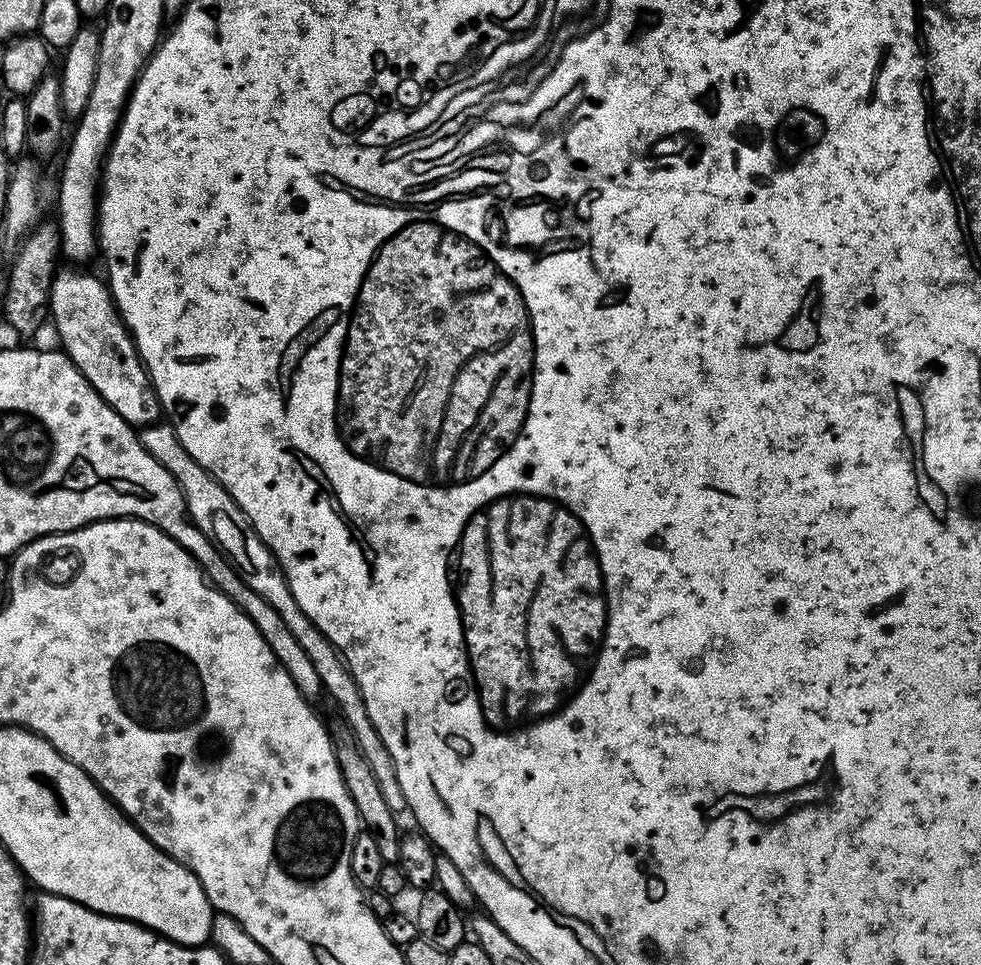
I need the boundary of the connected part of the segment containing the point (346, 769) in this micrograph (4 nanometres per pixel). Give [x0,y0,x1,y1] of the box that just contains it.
[326,714,402,862]

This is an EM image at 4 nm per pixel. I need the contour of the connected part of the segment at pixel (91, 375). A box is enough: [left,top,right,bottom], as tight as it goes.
[49,269,161,430]

